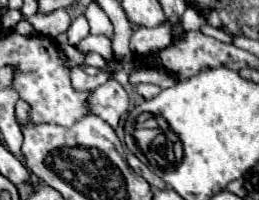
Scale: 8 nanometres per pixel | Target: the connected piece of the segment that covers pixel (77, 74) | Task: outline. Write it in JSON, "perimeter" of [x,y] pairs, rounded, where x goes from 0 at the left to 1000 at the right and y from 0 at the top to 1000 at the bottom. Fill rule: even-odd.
{"perimeter":[[[278,345],[278,355],[270,355],[270,405],[278,405],[278,435],[286,435],[293,455],[371,445],[371,435],[386,435],[394,415],[409,415],[409,405],[432,395],[432,385],[440,385],[440,375],[417,375],[409,355],[386,365],[386,375],[371,375],[371,385],[332,375],[317,345]]]}

